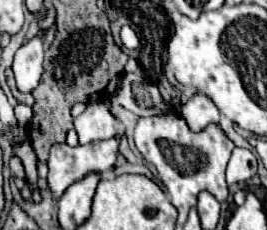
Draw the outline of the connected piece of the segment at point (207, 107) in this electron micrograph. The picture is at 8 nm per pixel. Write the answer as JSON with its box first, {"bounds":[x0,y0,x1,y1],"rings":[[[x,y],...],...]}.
{"bounds":[181,94,219,130],"rings":[[[193,94],[183,106],[181,106],[181,116],[187,120],[191,130],[203,130],[211,122],[219,122],[219,110],[209,102],[207,94]]]}

